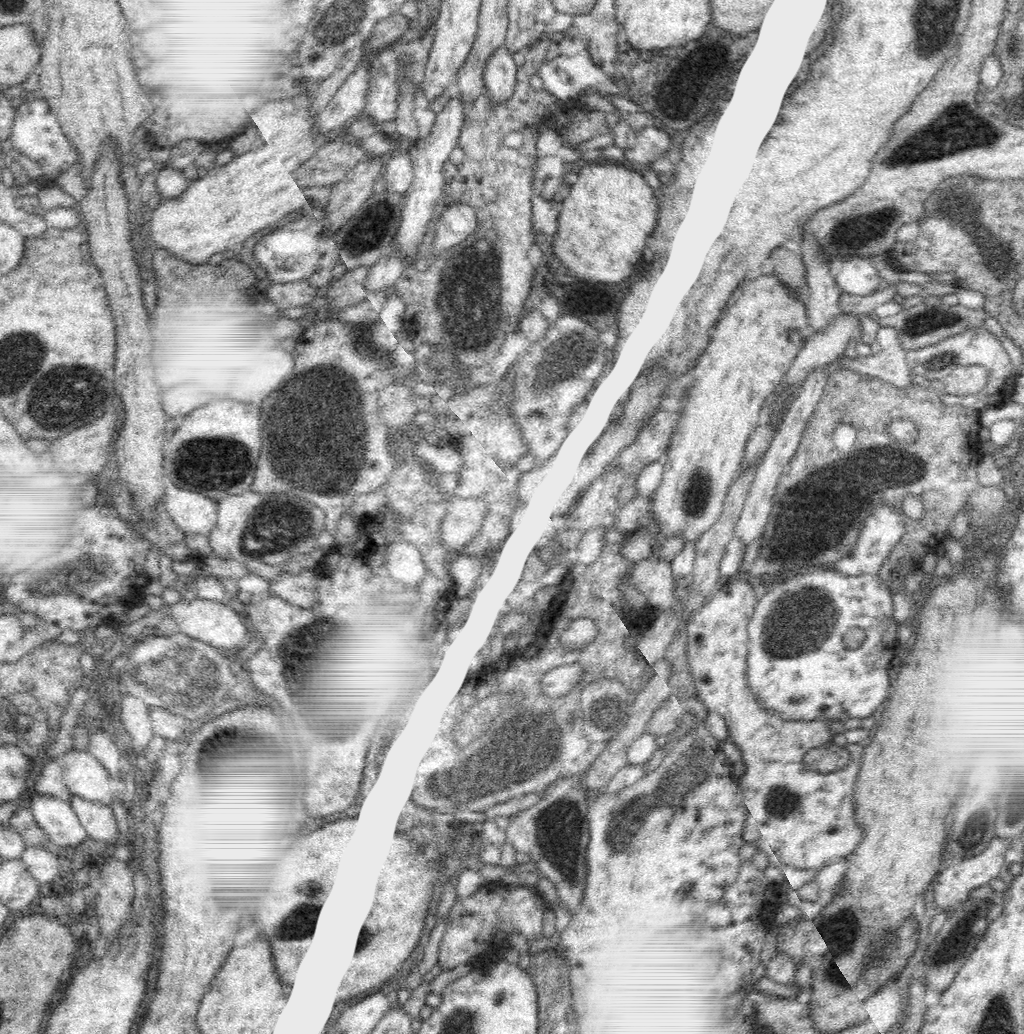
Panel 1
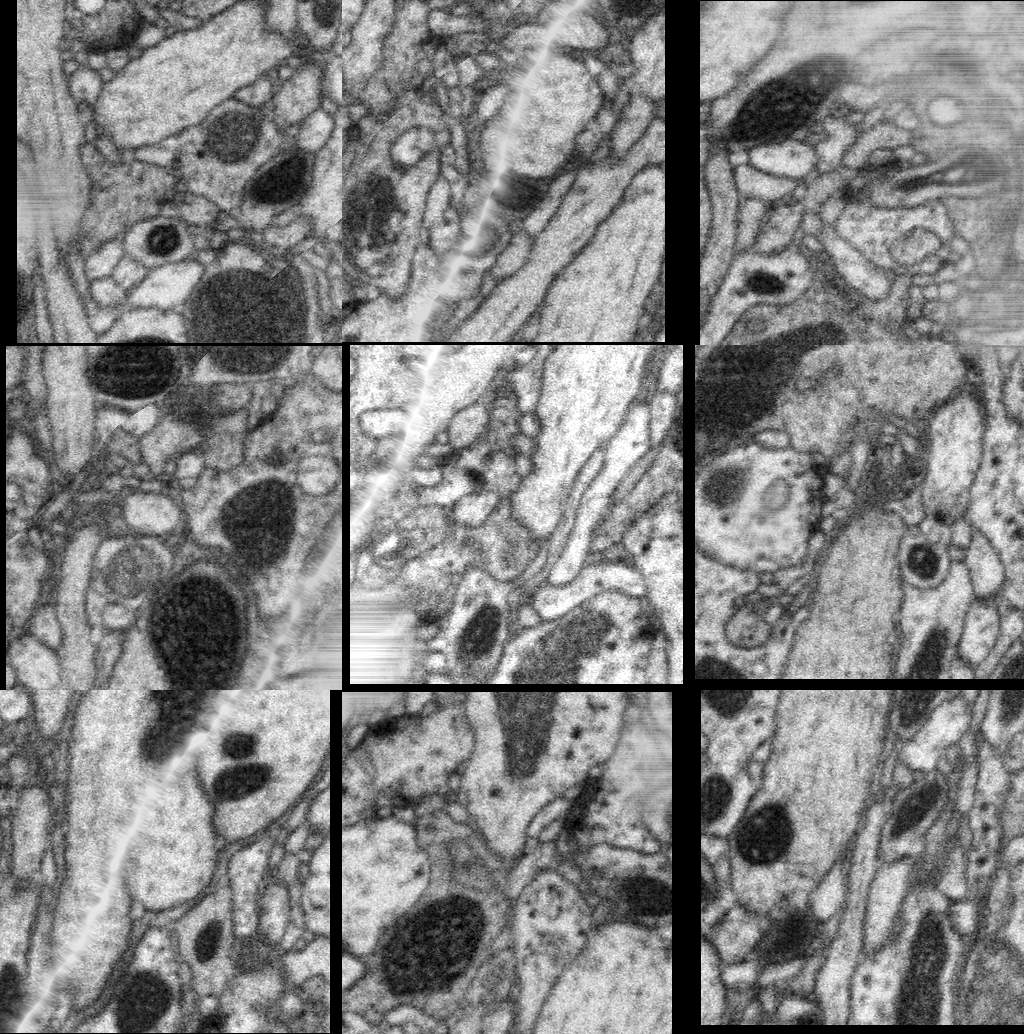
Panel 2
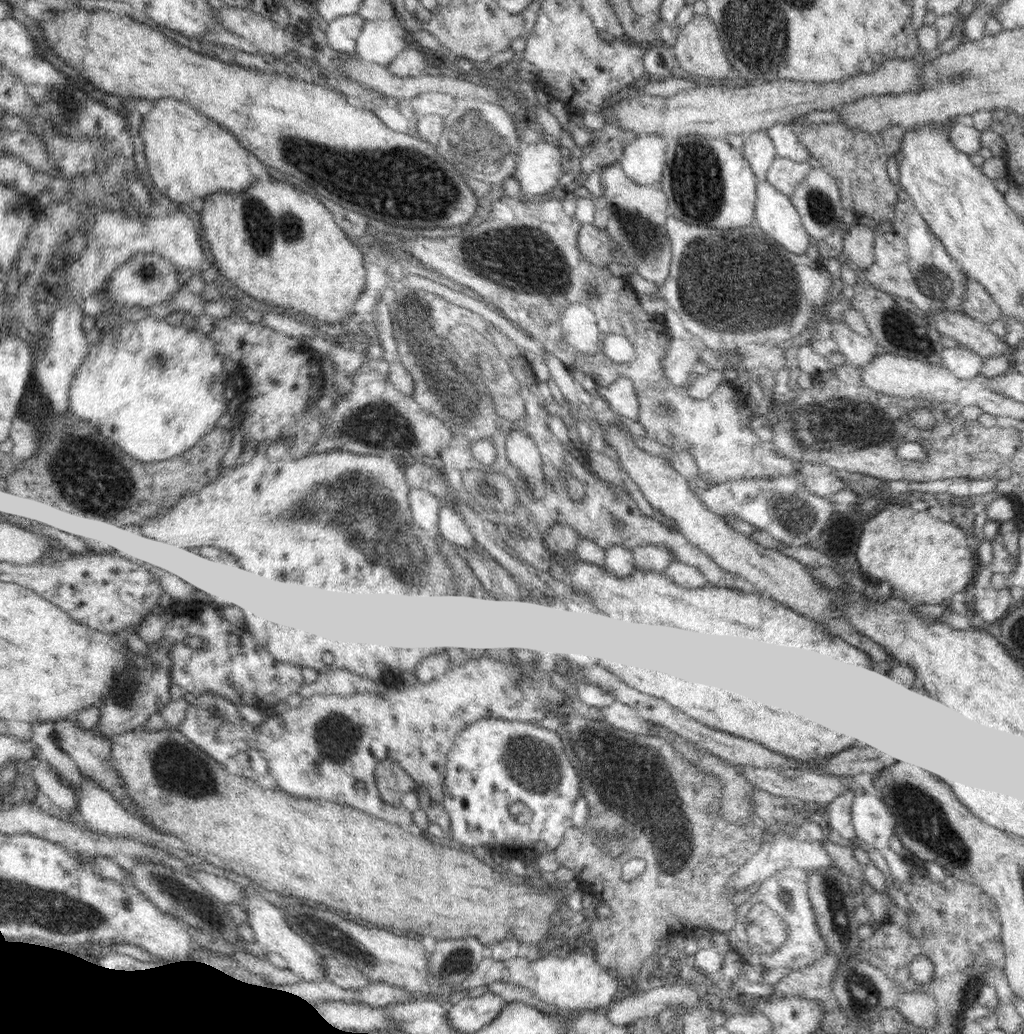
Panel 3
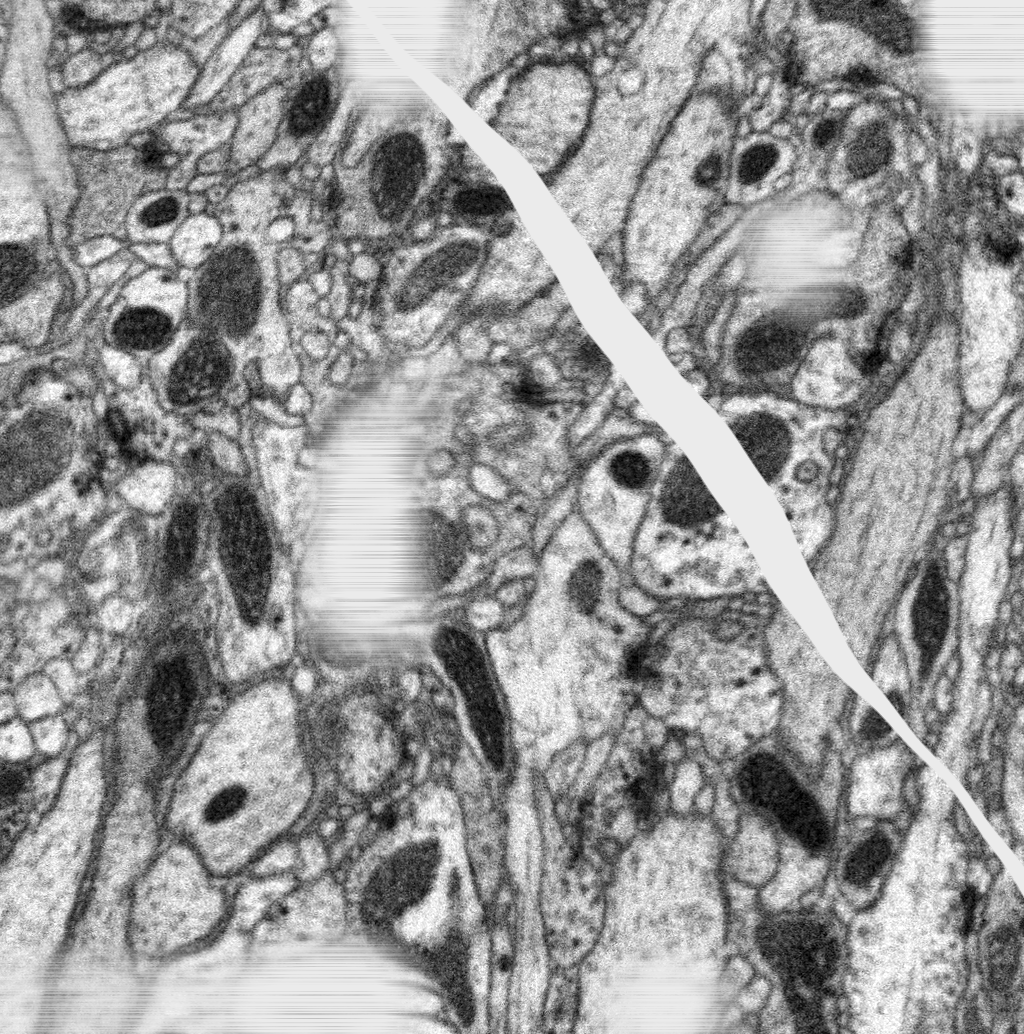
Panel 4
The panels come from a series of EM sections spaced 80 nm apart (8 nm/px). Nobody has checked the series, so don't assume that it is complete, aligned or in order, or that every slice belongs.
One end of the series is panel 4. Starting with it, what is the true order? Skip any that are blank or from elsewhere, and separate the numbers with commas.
4, 1, 3, 2

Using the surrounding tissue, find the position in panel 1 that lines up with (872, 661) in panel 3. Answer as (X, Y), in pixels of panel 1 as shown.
(757, 281)

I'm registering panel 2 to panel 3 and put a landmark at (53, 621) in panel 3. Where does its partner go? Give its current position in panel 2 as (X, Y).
(585, 973)

